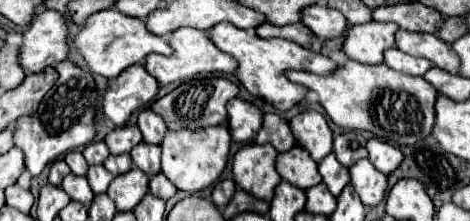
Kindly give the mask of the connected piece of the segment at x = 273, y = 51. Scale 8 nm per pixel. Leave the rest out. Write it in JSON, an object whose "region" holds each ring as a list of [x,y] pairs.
{"region":[[[229,22],[223,24],[215,24],[211,30],[207,30],[209,40],[223,52],[231,54],[237,60],[237,70],[235,76],[237,80],[257,98],[263,98],[265,102],[269,102],[271,106],[279,108],[279,110],[289,110],[291,106],[295,106],[303,96],[305,96],[305,86],[301,84],[293,84],[285,78],[283,70],[311,70],[317,74],[329,74],[337,68],[337,64],[329,58],[325,58],[323,54],[317,52],[309,52],[303,46],[297,46],[295,42],[289,42],[285,38],[269,38],[263,40],[257,34],[249,32],[249,30],[241,30],[235,28]]]}

